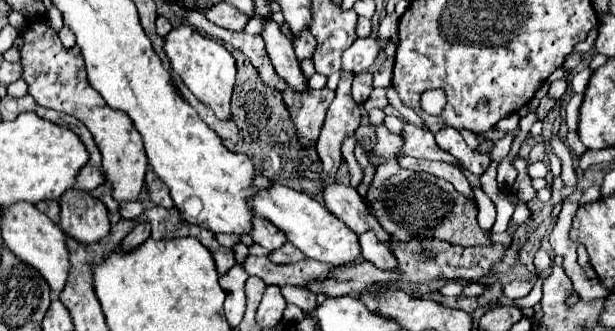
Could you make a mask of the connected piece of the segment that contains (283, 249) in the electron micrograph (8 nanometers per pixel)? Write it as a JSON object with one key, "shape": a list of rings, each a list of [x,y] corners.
{"shape":[[[290,242],[282,244],[278,250],[272,250],[268,254],[268,258],[274,262],[274,264],[290,264],[290,262],[298,262],[298,260],[304,260],[306,256],[296,248],[292,246]]]}

